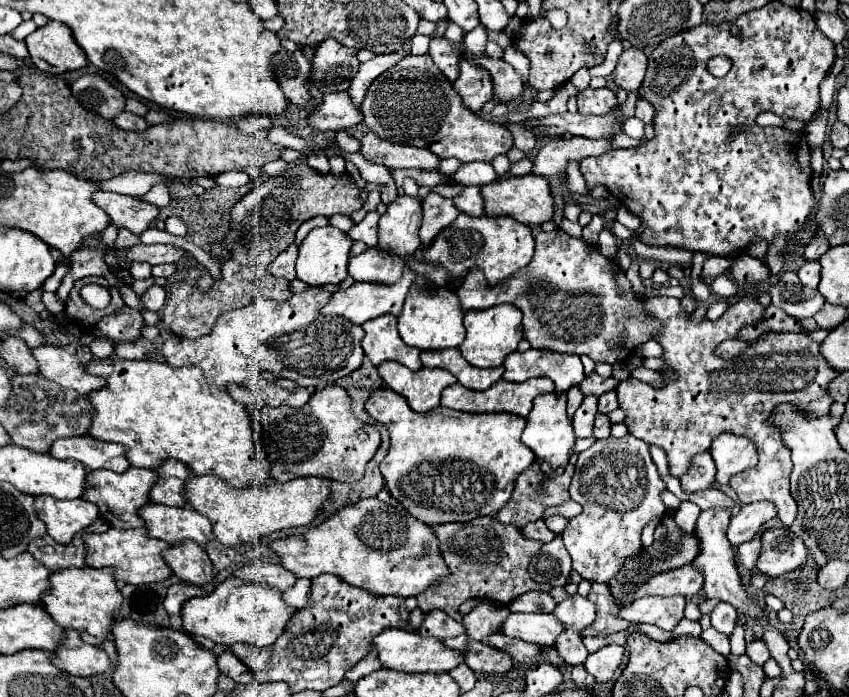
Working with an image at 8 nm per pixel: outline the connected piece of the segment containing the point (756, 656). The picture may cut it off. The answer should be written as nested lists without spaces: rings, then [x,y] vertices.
[[[756,640],[756,642],[748,644],[746,656],[748,656],[752,662],[756,662],[758,666],[762,666],[762,664],[770,658],[770,652],[768,652],[768,648],[766,648],[766,644],[764,644],[762,640]]]

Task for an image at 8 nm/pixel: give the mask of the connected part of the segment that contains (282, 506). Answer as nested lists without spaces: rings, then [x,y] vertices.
[[[190,476],[184,484],[186,504],[212,522],[212,532],[224,546],[238,546],[276,530],[310,524],[330,496],[330,480],[308,476],[284,484],[254,484],[242,490],[230,488],[216,476]]]

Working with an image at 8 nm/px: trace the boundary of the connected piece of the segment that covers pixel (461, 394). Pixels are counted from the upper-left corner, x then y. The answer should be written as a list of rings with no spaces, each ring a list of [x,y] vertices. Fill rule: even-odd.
[[[534,378],[534,380],[526,380],[526,382],[518,382],[518,384],[498,380],[494,386],[490,386],[488,390],[482,390],[482,392],[462,388],[462,384],[456,382],[442,392],[442,406],[452,408],[452,410],[462,410],[462,412],[508,412],[508,414],[526,418],[528,412],[532,410],[532,400],[546,392],[554,392],[554,384],[546,378]]]

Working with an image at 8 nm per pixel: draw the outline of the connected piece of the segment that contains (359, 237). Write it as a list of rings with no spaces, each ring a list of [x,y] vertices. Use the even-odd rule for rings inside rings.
[[[368,212],[366,214],[366,218],[362,220],[362,222],[358,222],[358,224],[354,224],[348,232],[346,232],[346,236],[350,238],[350,240],[354,240],[354,242],[364,242],[366,246],[376,246],[378,244],[378,214],[376,212]]]

